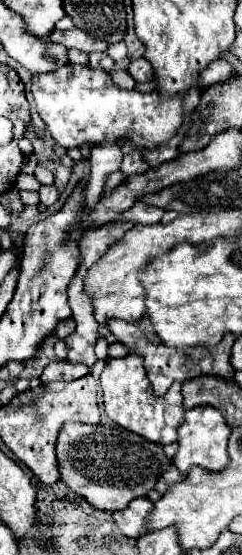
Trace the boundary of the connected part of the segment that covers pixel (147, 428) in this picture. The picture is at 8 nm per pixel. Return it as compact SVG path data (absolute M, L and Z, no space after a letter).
M130 353L128 357L110 359L106 363L100 375L100 385L102 385L102 397L104 397L104 411L114 423L118 423L120 427L132 433L138 433L140 437L152 443L168 445L176 441L178 427L184 423L184 413L186 413L182 405L182 385L180 383L174 383L168 389L168 395L164 395L164 399L156 399L152 393L150 381L146 377L140 355Z

